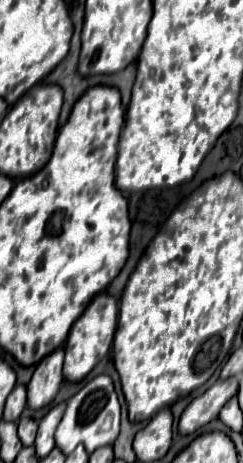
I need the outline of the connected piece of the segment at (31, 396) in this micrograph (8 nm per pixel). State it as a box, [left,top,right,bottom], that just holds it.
[27,348,63,410]

